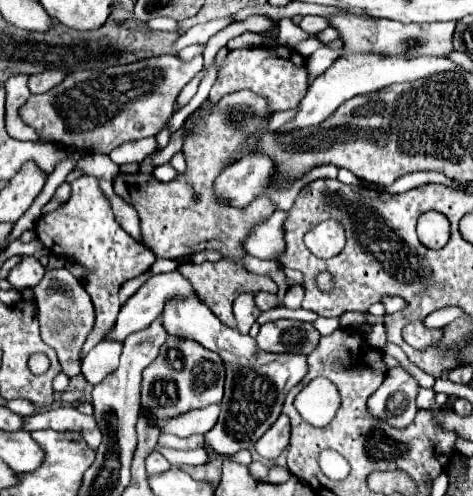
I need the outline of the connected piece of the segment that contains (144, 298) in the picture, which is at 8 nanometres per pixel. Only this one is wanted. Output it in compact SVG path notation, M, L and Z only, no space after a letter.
M175 270L151 276L119 310L115 326L105 334L105 340L123 342L129 334L147 328L161 312L171 296L191 294L191 284Z

